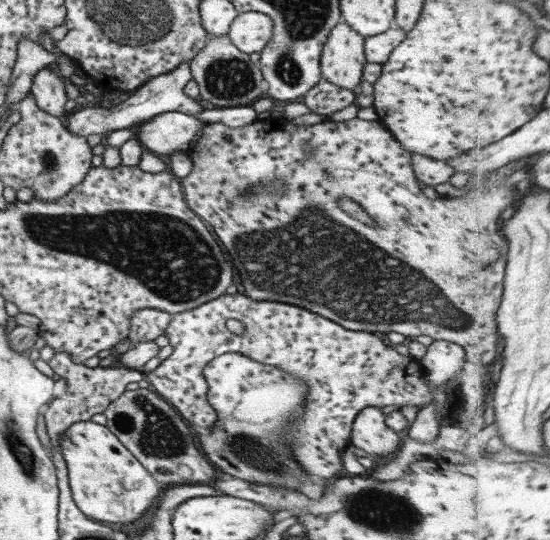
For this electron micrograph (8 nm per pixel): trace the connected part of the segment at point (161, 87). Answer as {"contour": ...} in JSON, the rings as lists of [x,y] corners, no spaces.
{"contour":[[[184,62],[179,64],[178,68],[166,74],[149,79],[148,82],[136,88],[134,94],[128,99],[110,109],[99,106],[78,107],[75,111],[69,113],[68,124],[65,127],[78,136],[88,137],[93,134],[103,135],[118,129],[136,126],[138,123],[142,123],[162,112],[176,111],[197,116],[205,108],[196,99],[190,98],[183,93],[186,83],[192,78],[189,62]]]}

